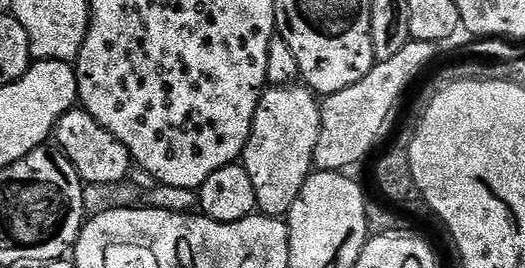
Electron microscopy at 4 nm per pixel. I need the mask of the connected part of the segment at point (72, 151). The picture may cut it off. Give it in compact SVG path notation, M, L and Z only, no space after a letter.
M82 109L64 110L63 116L55 122L53 143L58 150L63 152L68 161L77 169L84 184L93 186L113 186L122 184L127 174L133 171L133 160L129 149L105 129L89 112Z

